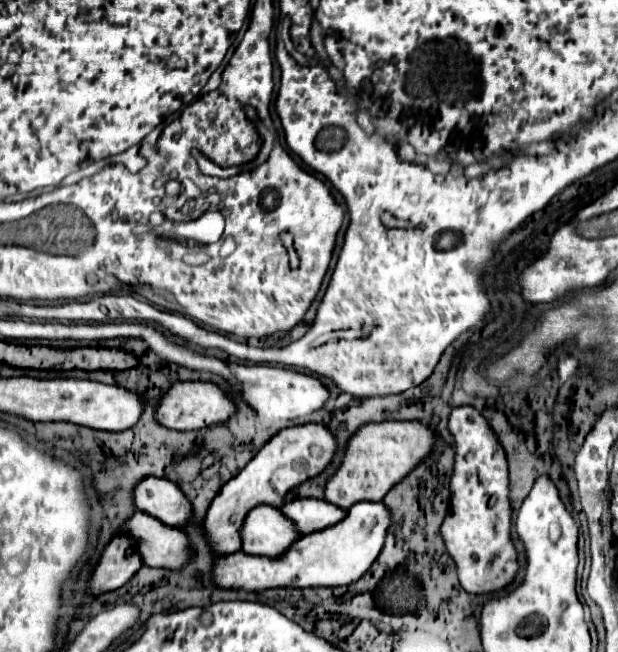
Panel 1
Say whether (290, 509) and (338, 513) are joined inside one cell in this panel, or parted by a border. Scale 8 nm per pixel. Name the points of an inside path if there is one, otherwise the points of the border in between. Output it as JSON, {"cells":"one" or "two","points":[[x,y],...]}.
{"cells":"one","points":[[296,513]]}

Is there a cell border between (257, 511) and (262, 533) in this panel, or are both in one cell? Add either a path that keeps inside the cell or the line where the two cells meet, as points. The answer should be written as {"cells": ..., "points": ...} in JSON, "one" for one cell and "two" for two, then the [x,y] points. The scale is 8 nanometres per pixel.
{"cells":"one","points":[[259,522]]}

